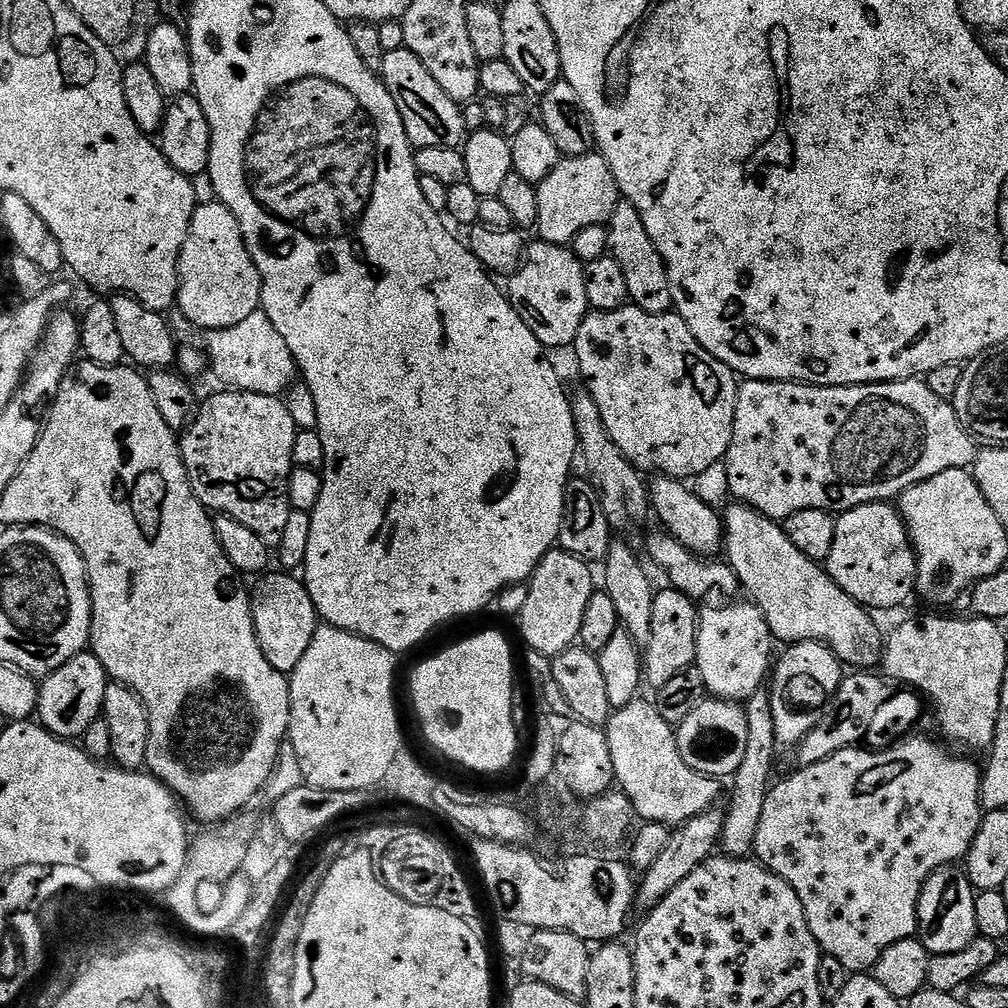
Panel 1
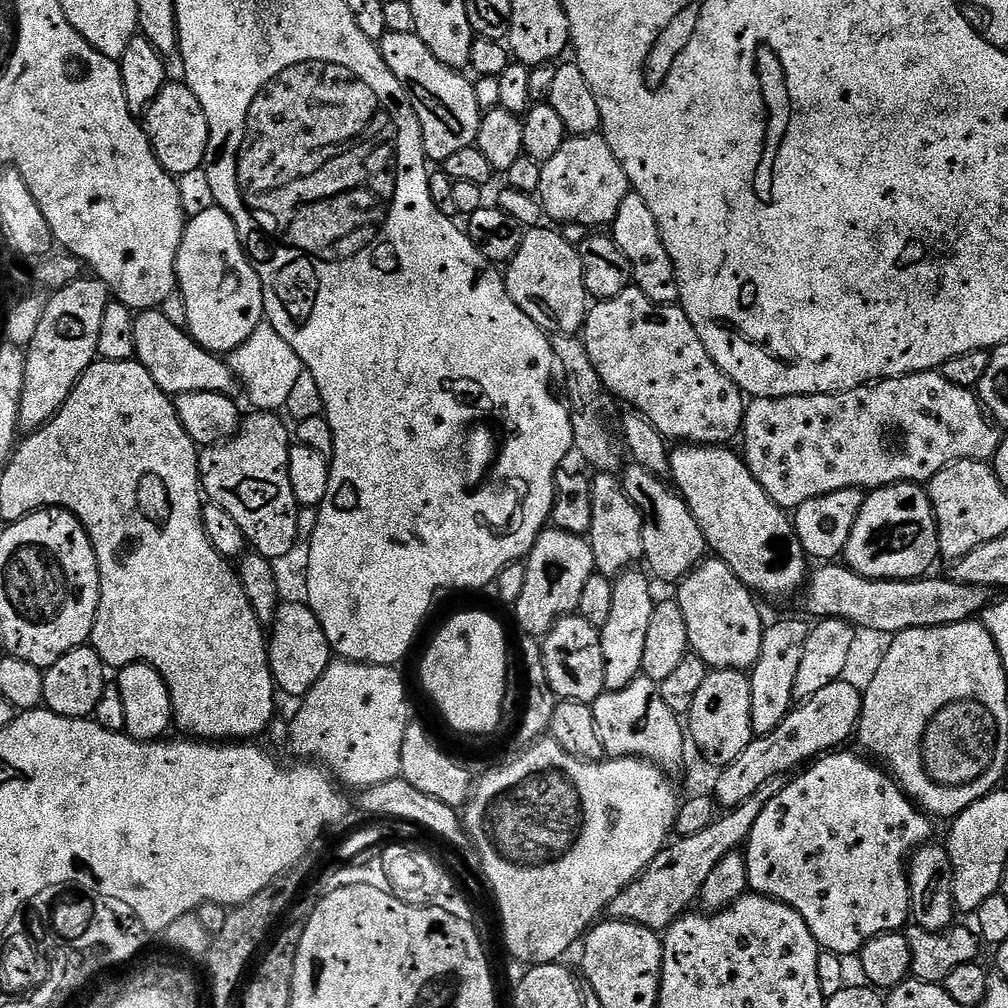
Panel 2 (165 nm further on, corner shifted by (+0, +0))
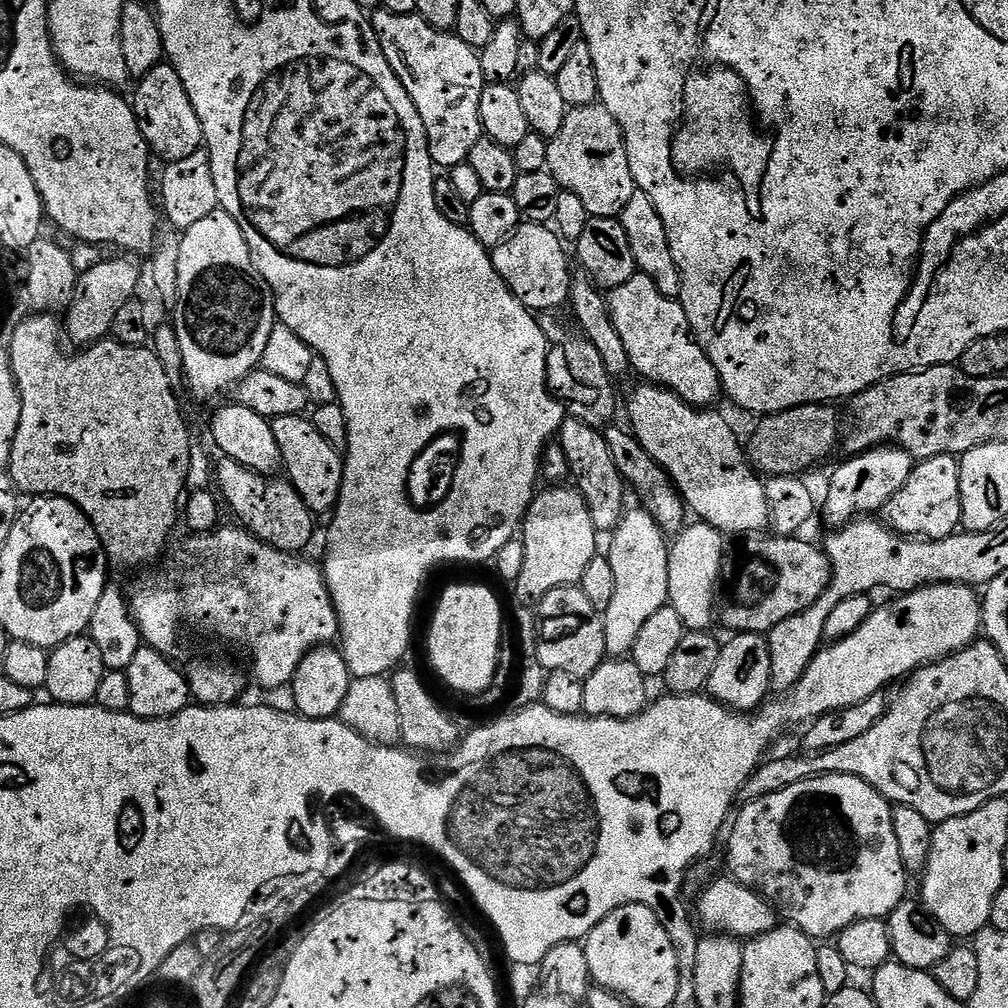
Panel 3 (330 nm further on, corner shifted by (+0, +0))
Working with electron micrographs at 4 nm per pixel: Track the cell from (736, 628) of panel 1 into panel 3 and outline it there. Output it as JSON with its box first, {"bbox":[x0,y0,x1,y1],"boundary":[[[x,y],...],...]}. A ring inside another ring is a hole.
{"bbox":[668,522,726,632],"boundary":[[[692,522],[692,525],[682,527],[671,541],[668,549],[668,604],[678,610],[678,618],[682,618],[687,631],[706,632],[713,627],[716,586],[720,583],[720,563],[726,551],[724,540],[725,533],[714,526]]]}

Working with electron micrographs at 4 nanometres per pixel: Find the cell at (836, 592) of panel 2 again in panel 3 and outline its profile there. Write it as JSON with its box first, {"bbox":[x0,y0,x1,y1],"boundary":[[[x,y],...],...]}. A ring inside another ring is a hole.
{"bbox":[714,534,832,634],"boundary":[[[760,534],[755,538],[744,538],[725,551],[722,562],[720,563],[720,583],[716,586],[716,602],[714,605],[714,616],[724,628],[729,628],[729,633],[735,634],[737,632],[759,632],[766,634],[774,626],[778,626],[778,622],[786,622],[786,618],[790,618],[794,614],[798,614],[802,610],[806,610],[813,602],[816,601],[822,594],[822,590],[828,585],[828,579],[832,576],[832,568],[828,565],[828,557],[824,555],[819,547],[816,548],[812,544],[807,544],[801,538],[789,538],[786,536],[777,536],[773,534]]]}

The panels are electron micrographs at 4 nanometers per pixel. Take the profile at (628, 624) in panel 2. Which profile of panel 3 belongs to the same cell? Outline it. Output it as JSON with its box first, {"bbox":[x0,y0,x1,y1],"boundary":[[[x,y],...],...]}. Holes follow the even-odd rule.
{"bbox":[602,506,668,658],"boundary":[[[639,506],[625,511],[620,525],[611,533],[606,555],[614,570],[614,599],[602,614],[606,653],[612,658],[629,655],[642,626],[668,604],[668,549],[665,533],[649,513]]]}

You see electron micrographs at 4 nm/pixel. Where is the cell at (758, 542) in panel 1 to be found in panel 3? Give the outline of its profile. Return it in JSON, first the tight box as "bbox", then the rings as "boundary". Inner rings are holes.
{"bbox":[628,382,769,537],"boundary":[[[647,382],[641,383],[641,388],[636,388],[628,396],[628,420],[630,425],[630,431],[636,438],[636,443],[648,457],[650,457],[656,465],[659,466],[662,471],[667,474],[669,480],[672,481],[677,492],[680,493],[680,497],[684,499],[687,511],[692,512],[697,521],[714,526],[719,532],[727,534],[729,537],[739,537],[741,534],[760,534],[769,527],[767,516],[767,504],[766,494],[764,493],[764,480],[753,470],[749,461],[746,459],[745,449],[742,444],[736,441],[736,432],[719,416],[718,413],[712,412],[716,410],[701,410],[699,407],[686,403],[680,396],[676,396],[673,392],[668,391],[667,388],[658,388],[654,384]]]}

